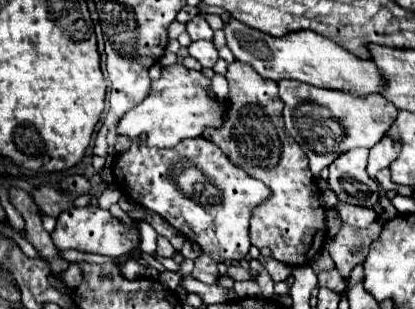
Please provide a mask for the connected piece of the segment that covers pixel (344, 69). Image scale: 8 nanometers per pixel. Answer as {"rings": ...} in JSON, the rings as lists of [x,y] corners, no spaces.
{"rings":[[[232,16],[222,30],[226,34],[228,48],[232,50],[236,60],[250,64],[264,78],[272,78],[276,82],[284,78],[292,78],[318,88],[344,90],[358,96],[382,90],[384,80],[380,78],[378,68],[370,60],[352,56],[350,52],[340,48],[336,42],[328,40],[326,36],[318,36],[316,32],[292,32],[288,36],[276,38],[256,28],[248,28],[246,24],[240,24]]]}

